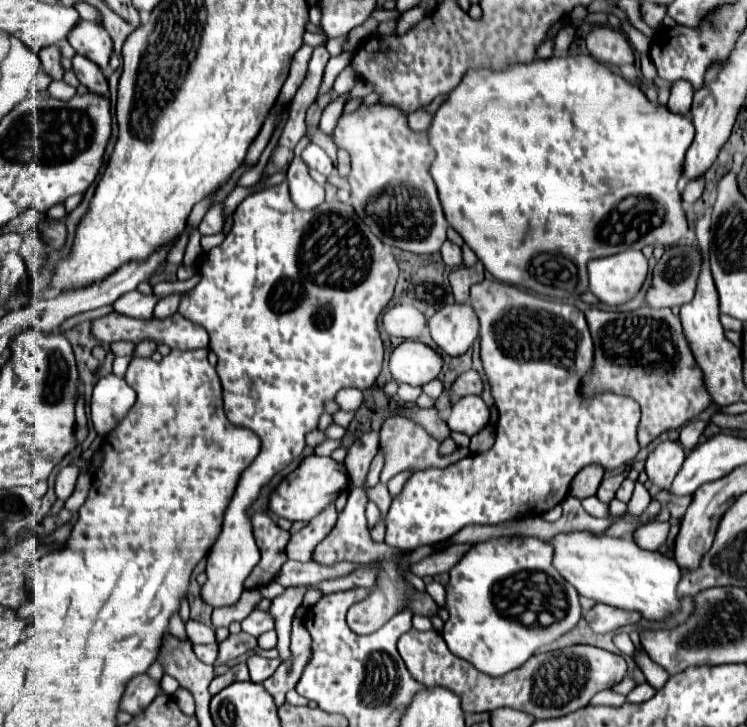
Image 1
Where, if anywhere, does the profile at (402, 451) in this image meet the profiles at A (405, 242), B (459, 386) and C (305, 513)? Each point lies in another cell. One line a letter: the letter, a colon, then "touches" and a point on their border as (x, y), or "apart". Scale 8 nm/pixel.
A: apart
B: apart
C: apart

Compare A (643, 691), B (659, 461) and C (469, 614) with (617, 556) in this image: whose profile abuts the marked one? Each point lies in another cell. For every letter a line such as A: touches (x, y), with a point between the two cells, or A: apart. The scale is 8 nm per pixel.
A: apart
B: apart
C: touches (558, 571)

